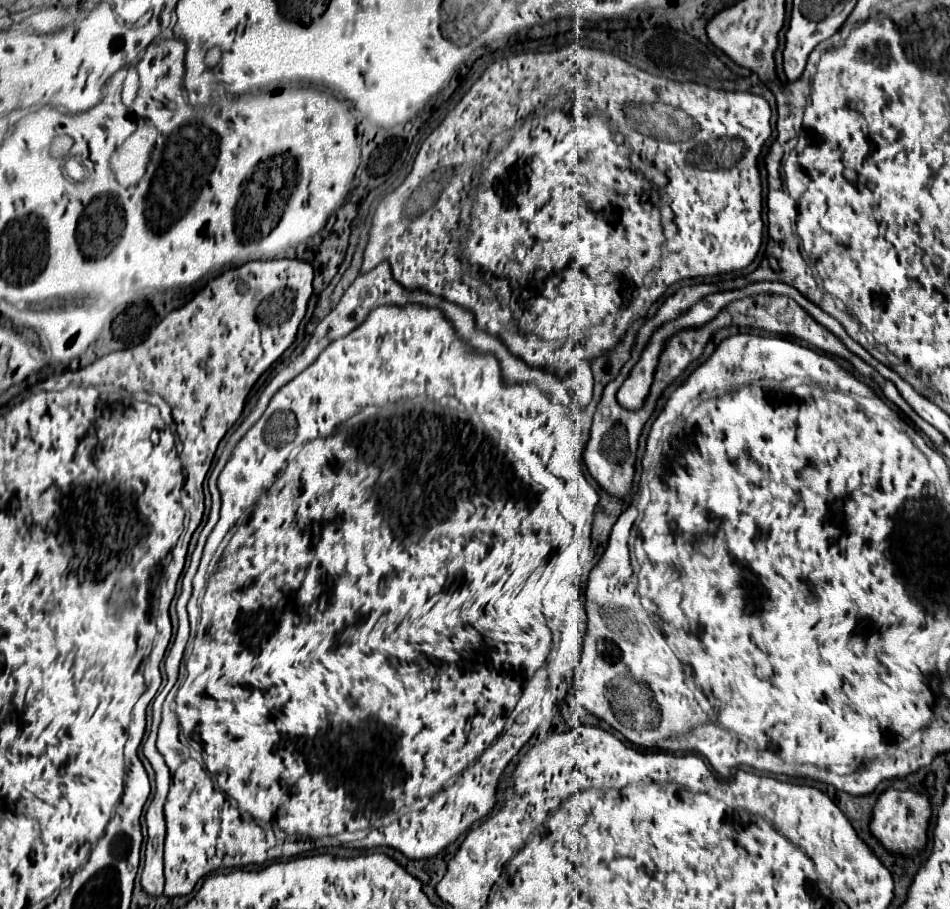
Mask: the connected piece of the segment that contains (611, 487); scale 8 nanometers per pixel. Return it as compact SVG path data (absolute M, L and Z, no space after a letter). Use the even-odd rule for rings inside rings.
M622 377L614 379L604 387L602 399L596 407L594 419L592 419L592 429L590 429L590 439L584 449L584 463L592 477L612 495L624 497L632 489L632 477L634 477L634 461L636 461L636 449L638 449L638 437L648 421L652 411L626 411L618 401L616 401L616 391L622 385Z

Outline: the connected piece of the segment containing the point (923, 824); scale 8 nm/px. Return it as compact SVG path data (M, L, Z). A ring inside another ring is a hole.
M886 789L878 803L874 805L874 815L870 823L870 831L874 837L880 839L880 843L888 851L896 853L916 853L926 845L926 829L930 821L930 801L928 795L914 793L914 791L898 791L898 789Z

